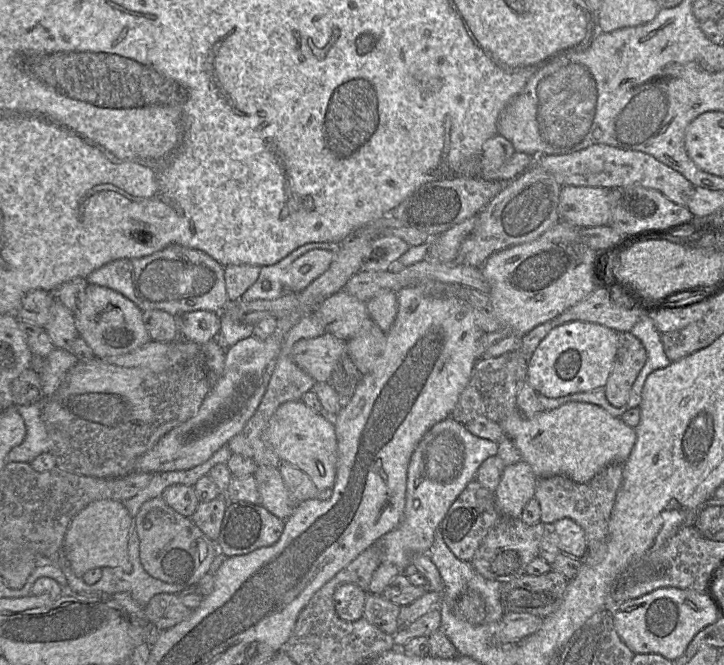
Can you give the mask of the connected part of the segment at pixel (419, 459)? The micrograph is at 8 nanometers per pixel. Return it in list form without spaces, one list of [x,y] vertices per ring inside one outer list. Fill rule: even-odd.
[[[446,418],[432,426],[417,444],[409,462],[406,502],[402,520],[395,529],[383,535],[377,541],[379,548],[381,548],[382,563],[386,562],[397,566],[400,574],[406,577],[417,573],[416,567],[411,564],[412,556],[416,553],[429,553],[434,541],[435,532],[439,528],[449,507],[465,489],[467,484],[476,477],[476,473],[482,462],[496,454],[503,460],[505,466],[515,464],[522,460],[521,453],[504,432],[501,441],[496,443],[473,435],[463,424],[452,418]]]

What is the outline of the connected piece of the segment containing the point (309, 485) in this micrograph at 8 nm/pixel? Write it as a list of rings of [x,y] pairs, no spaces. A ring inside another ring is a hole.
[[[281,463],[279,470],[294,506],[311,499],[328,500],[333,494],[333,489],[319,490],[310,477],[296,466]]]

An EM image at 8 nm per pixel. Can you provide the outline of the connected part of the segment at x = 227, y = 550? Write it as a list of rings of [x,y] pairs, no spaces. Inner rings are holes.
[[[228,502],[216,544],[227,557],[248,554],[258,548],[275,544],[281,537],[285,521],[279,519],[260,504]]]

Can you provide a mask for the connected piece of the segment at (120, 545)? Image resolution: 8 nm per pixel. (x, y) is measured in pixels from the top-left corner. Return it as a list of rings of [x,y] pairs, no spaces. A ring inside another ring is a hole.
[[[110,499],[89,503],[73,517],[65,532],[63,555],[67,564],[79,578],[90,569],[103,567],[120,567],[130,573],[127,548],[132,527],[133,518],[123,503]]]

